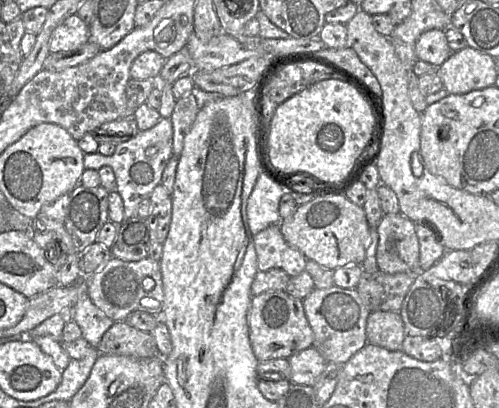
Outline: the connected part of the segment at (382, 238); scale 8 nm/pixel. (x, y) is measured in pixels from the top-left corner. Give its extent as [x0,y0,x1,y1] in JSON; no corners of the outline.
[377,214,420,275]

